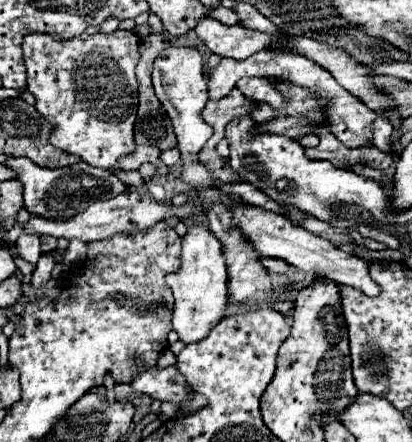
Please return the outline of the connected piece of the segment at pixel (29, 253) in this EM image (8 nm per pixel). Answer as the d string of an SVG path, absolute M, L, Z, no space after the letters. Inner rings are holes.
M20 235L18 241L16 241L16 251L18 255L28 261L28 263L36 263L38 257L40 257L40 237L36 235Z

